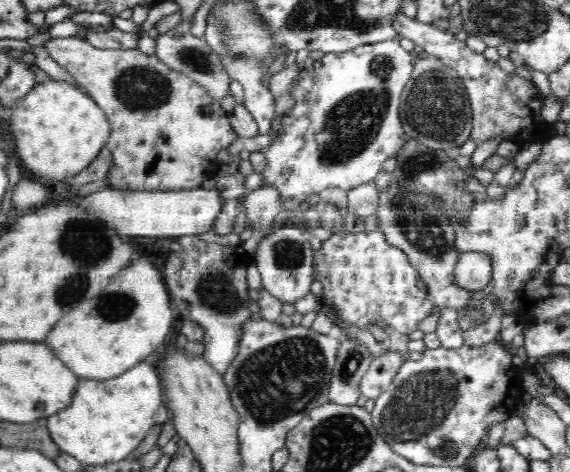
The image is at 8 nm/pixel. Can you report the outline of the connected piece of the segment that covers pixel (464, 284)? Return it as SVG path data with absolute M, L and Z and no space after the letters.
M467 252L461 254L452 274L452 285L468 293L484 289L491 280L489 260L482 254Z

